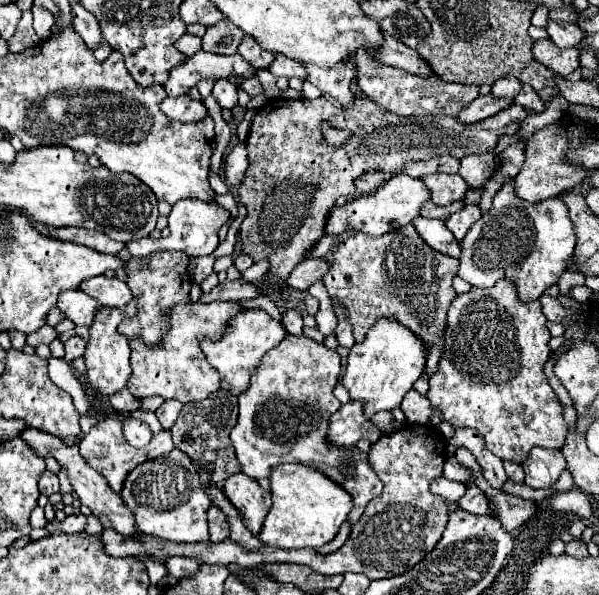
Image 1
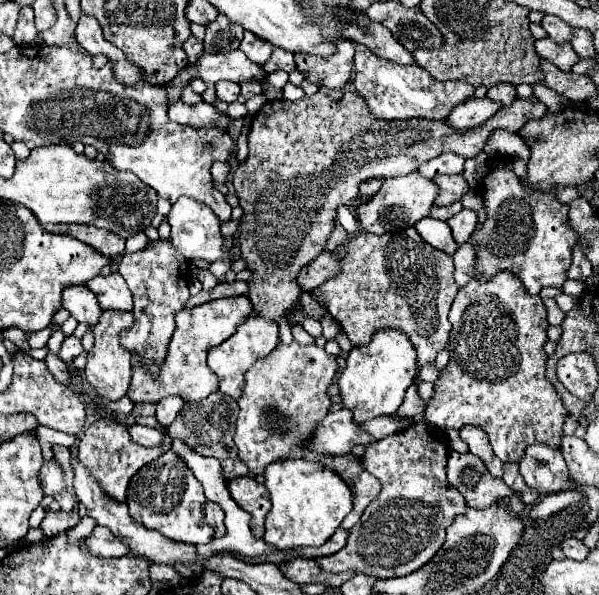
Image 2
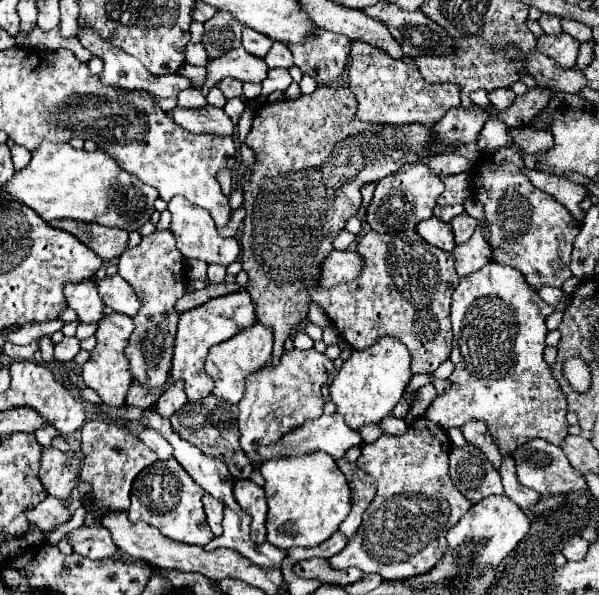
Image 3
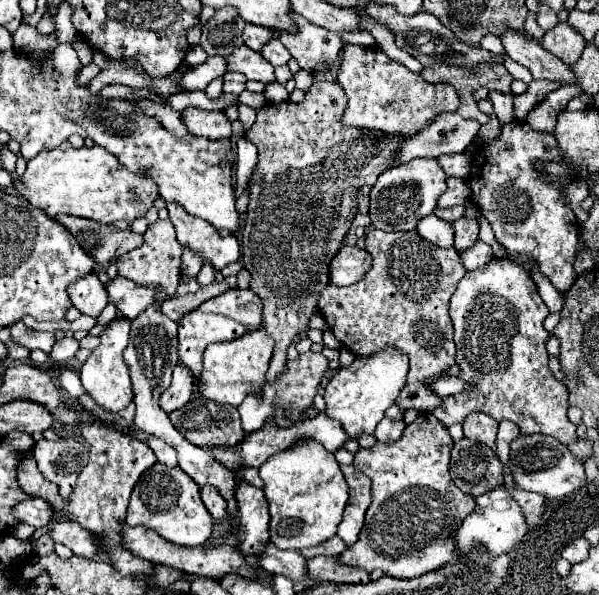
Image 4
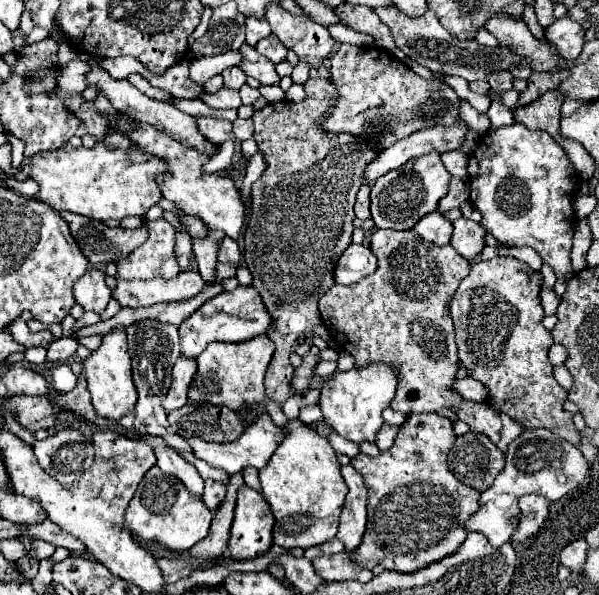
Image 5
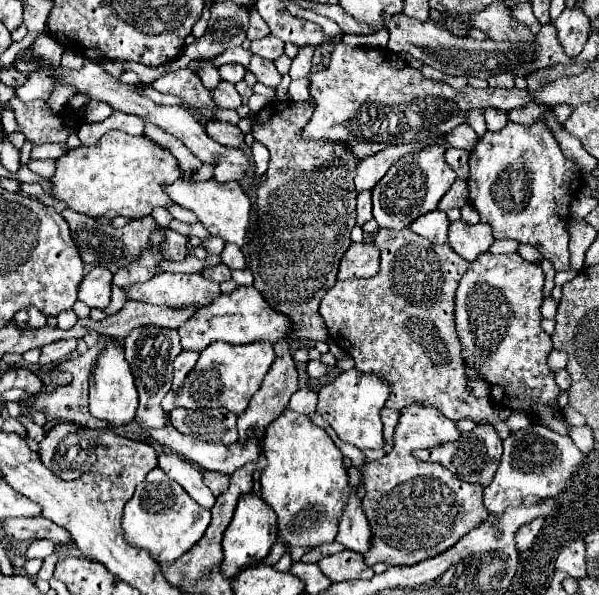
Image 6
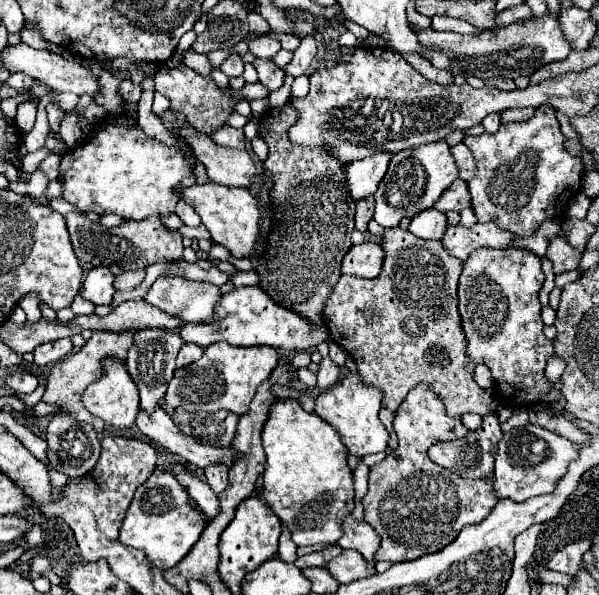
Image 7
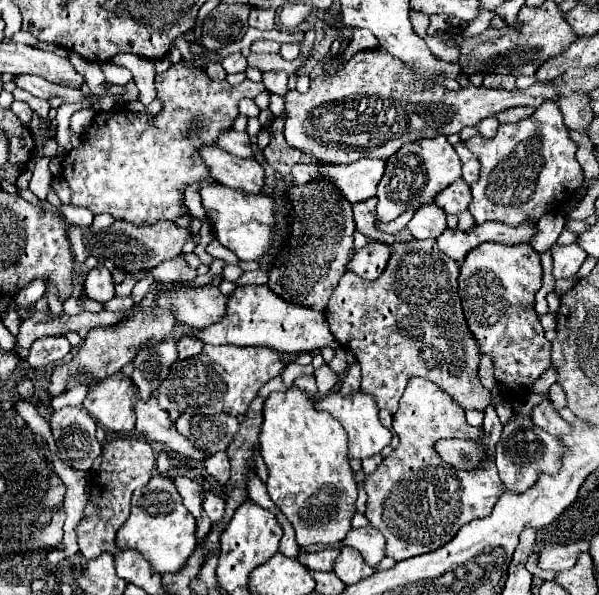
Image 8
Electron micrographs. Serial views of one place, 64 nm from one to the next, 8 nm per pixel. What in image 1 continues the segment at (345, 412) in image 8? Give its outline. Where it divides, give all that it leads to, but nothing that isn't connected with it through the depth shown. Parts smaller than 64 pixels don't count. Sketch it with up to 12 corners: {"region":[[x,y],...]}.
{"region":[[376,320],[350,348],[342,384],[370,418],[400,406],[426,344]]}

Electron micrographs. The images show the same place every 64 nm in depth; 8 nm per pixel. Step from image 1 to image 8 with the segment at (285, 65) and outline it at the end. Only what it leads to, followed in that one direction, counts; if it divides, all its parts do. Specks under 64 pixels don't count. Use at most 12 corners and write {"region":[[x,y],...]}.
{"region":[[256,40],[250,50],[254,54],[278,54],[280,44]]}

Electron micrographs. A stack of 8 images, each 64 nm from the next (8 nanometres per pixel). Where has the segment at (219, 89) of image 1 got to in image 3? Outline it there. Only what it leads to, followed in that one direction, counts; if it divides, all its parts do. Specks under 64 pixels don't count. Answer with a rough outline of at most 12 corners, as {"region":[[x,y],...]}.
{"region":[[222,80],[218,88],[226,98],[240,98],[242,84],[238,80]]}

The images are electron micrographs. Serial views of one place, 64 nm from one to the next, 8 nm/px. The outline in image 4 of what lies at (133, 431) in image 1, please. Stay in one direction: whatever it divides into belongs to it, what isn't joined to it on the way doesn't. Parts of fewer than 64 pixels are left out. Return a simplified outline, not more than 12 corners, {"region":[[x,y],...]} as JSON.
{"region":[[148,436],[148,446],[158,462],[176,464],[176,450],[156,436]]}

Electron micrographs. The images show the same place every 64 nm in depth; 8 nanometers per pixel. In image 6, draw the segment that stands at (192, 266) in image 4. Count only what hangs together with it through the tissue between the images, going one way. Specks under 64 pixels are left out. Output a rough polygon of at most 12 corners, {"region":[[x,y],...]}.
{"region":[[168,230],[164,256],[172,262],[186,258],[188,238]]}

